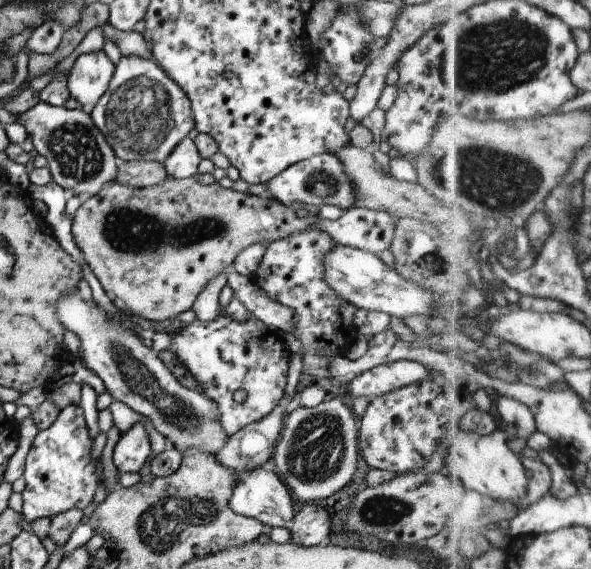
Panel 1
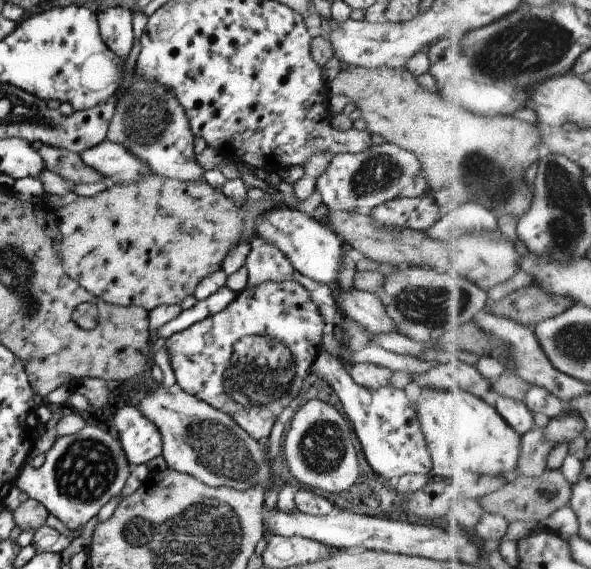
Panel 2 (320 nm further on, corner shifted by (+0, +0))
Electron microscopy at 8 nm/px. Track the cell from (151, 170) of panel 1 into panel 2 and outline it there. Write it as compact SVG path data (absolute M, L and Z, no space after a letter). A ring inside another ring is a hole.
M41 145L38 153L45 169L53 171L57 176L71 181L75 185L93 184L95 181L107 182L83 163L78 154L49 145Z

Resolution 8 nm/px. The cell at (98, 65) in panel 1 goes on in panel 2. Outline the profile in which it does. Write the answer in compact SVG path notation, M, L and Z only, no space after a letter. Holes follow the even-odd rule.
M119 5L96 12L98 31L103 44L124 60L133 44L131 16L129 8Z

